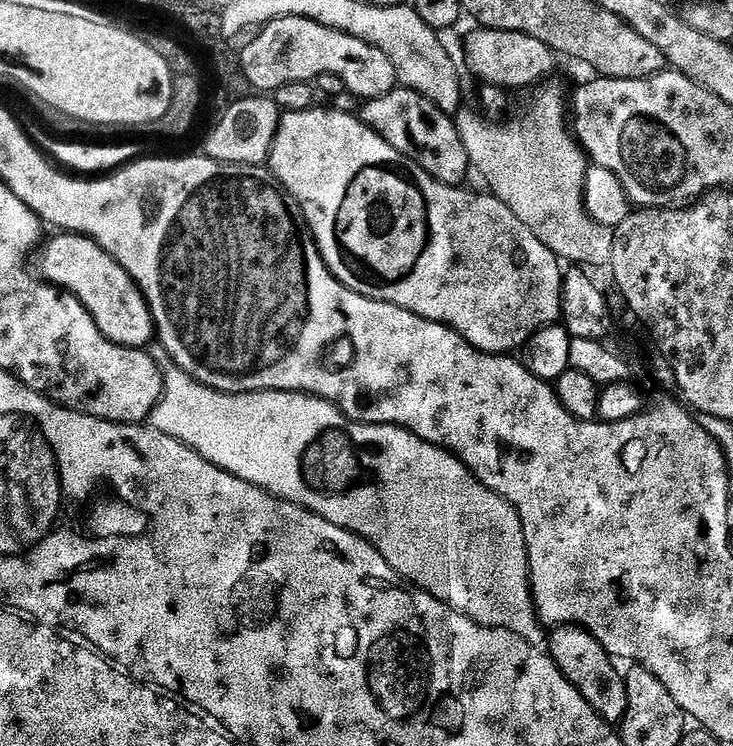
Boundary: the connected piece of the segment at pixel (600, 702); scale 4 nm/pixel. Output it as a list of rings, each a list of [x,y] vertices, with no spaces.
[[[556,630],[548,640],[546,651],[558,666],[560,673],[568,679],[586,698],[586,702],[603,718],[606,723],[616,726],[624,719],[628,695],[624,685],[624,676],[615,668],[613,657],[609,656],[590,633],[583,630]]]

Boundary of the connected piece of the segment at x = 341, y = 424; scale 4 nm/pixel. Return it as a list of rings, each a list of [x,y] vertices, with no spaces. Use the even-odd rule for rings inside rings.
[[[164,348],[156,352],[156,356],[160,356],[160,363],[157,366],[164,364],[164,369],[160,371],[164,379],[164,394],[156,403],[155,410],[148,415],[147,423],[151,427],[182,441],[187,448],[192,448],[214,466],[258,486],[263,492],[277,496],[280,500],[288,500],[291,504],[296,504],[300,508],[310,510],[334,522],[334,526],[342,526],[353,532],[355,536],[369,540],[382,554],[382,558],[386,558],[386,562],[396,571],[397,576],[403,578],[409,585],[430,593],[443,604],[450,605],[453,610],[470,618],[475,624],[481,624],[483,628],[500,628],[502,631],[513,632],[529,642],[539,641],[542,624],[537,617],[536,606],[532,603],[532,585],[528,579],[528,551],[522,522],[516,511],[502,497],[490,491],[485,484],[481,484],[457,456],[453,456],[452,453],[436,444],[418,438],[414,433],[406,431],[405,428],[399,428],[396,424],[357,424],[355,420],[345,416],[341,409],[335,408],[327,398],[310,396],[307,391],[237,392],[235,394],[222,392],[208,387],[207,384],[199,384],[195,376],[183,372],[172,360],[172,355]]]

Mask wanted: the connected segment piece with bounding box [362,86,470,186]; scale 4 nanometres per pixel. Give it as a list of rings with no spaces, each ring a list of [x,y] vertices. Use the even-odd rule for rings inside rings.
[[[397,86],[390,94],[367,101],[363,108],[364,123],[372,125],[373,130],[383,140],[394,146],[394,150],[398,150],[410,160],[415,160],[434,179],[441,180],[444,184],[460,186],[465,183],[464,171],[469,171],[470,168],[466,146],[462,146],[456,120],[443,113],[434,102],[406,87]]]

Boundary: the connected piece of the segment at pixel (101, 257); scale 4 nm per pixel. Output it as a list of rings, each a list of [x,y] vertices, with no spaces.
[[[56,234],[50,240],[42,248],[44,257],[40,260],[39,275],[47,283],[79,298],[110,342],[133,350],[147,349],[154,340],[152,311],[128,271],[89,236]]]

